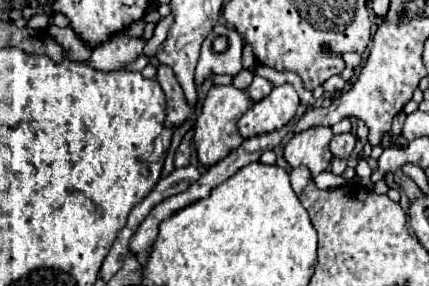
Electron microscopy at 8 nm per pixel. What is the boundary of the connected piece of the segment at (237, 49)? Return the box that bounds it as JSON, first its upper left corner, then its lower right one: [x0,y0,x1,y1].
[195,25,243,87]

